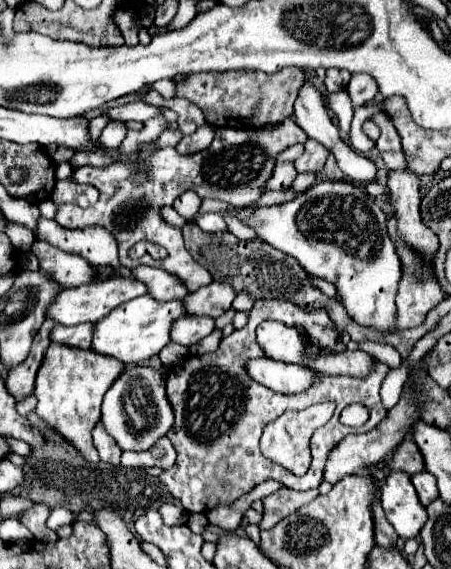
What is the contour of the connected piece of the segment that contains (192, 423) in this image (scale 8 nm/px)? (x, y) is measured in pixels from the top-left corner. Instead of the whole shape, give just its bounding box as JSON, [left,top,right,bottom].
[158,300,388,512]

